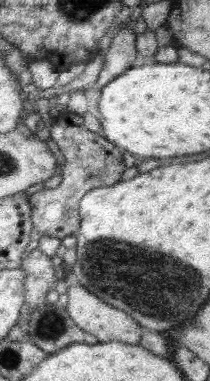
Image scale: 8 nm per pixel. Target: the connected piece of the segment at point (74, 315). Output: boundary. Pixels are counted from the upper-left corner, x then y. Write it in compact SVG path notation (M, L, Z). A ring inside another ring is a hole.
M83 285L70 286L67 297L65 310L69 316L99 342L120 341L137 345L140 341L140 325L132 316L98 299Z

